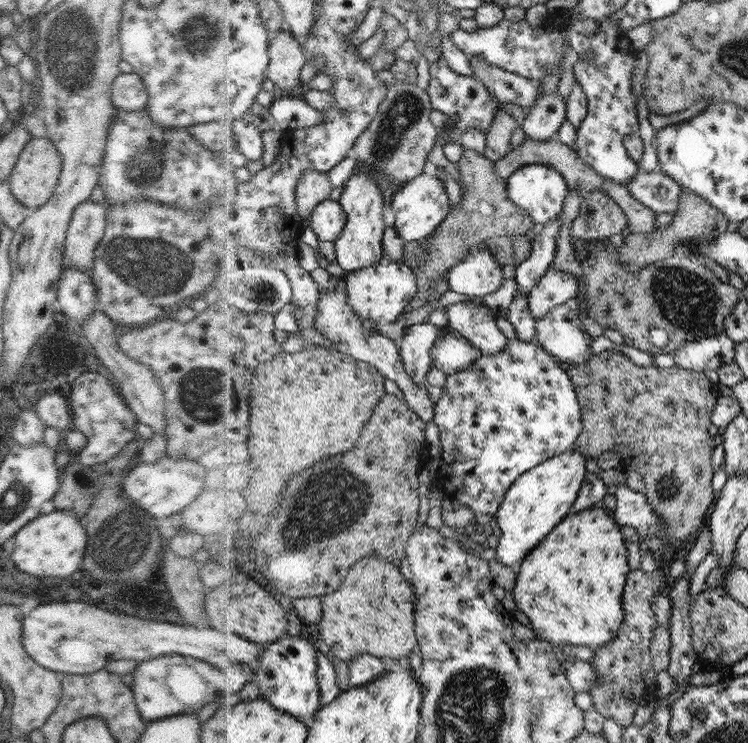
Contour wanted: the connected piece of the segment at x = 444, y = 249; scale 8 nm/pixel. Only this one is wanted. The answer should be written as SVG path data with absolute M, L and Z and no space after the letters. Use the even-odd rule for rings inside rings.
M465 147L465 150L466 153L457 166L460 176L462 176L462 182L464 182L464 202L460 206L452 206L452 212L445 224L430 239L430 256L427 264L422 267L414 267L418 275L418 282L421 284L421 292L406 313L428 304L426 301L429 301L429 297L432 295L433 284L446 279L449 272L461 264L472 251L487 248L487 240L490 238L528 235L537 226L526 211L518 208L512 200L507 198L507 180L498 180L498 174L493 171L493 162L478 151L468 149L468 147Z

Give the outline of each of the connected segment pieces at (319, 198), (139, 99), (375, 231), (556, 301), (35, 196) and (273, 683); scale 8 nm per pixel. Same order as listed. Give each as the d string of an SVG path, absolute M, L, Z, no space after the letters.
M308 170L306 176L301 178L297 188L298 212L304 218L312 219L314 210L322 202L332 197L332 190L335 186L329 174L324 174L320 170Z
M134 71L120 73L111 88L113 105L126 111L138 111L147 106L148 91L142 77Z
M372 171L356 172L343 190L340 202L349 214L349 224L345 234L337 241L338 264L346 275L357 271L380 265L385 251L386 220L384 220L384 182Z
M549 268L527 296L532 317L541 319L558 305L572 304L578 290L574 275Z
M33 137L24 146L20 156L12 169L10 176L10 191L12 195L30 210L34 210L48 202L52 192L58 186L58 178L62 172L62 155L54 146L54 143L46 137Z
M288 635L266 645L260 668L255 674L253 692L267 698L279 710L309 724L322 708L318 656L320 656L318 646L305 636Z

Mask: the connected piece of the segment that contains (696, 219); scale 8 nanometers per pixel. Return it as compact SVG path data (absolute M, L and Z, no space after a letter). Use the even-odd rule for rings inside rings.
M680 186L680 208L674 210L672 223L666 227L660 227L653 234L631 233L626 236L624 244L619 246L617 252L618 263L624 271L635 272L648 264L659 262L674 256L675 248L681 242L712 241L732 227L729 218L722 214L717 207L712 206L701 195L694 194L692 190Z

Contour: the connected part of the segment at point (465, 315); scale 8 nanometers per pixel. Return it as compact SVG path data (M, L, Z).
M458 302L448 307L448 324L469 338L484 356L493 356L509 344L496 320L494 311L484 303Z

